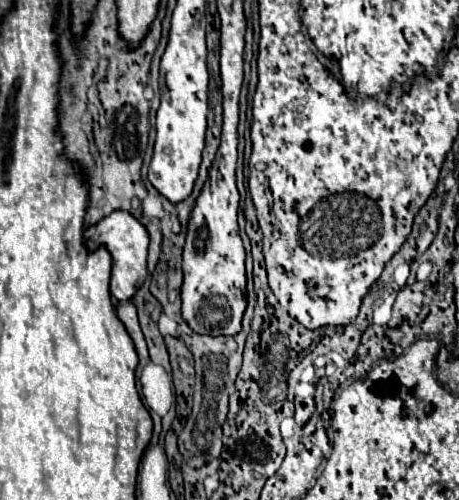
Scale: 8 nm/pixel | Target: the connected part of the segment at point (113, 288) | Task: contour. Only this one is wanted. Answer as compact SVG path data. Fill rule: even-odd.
M116 211L104 217L86 237L88 251L96 251L104 247L112 257L112 279L110 279L110 293L116 301L128 301L136 295L142 283L148 279L146 257L148 257L148 231L142 223L138 223L130 213Z

